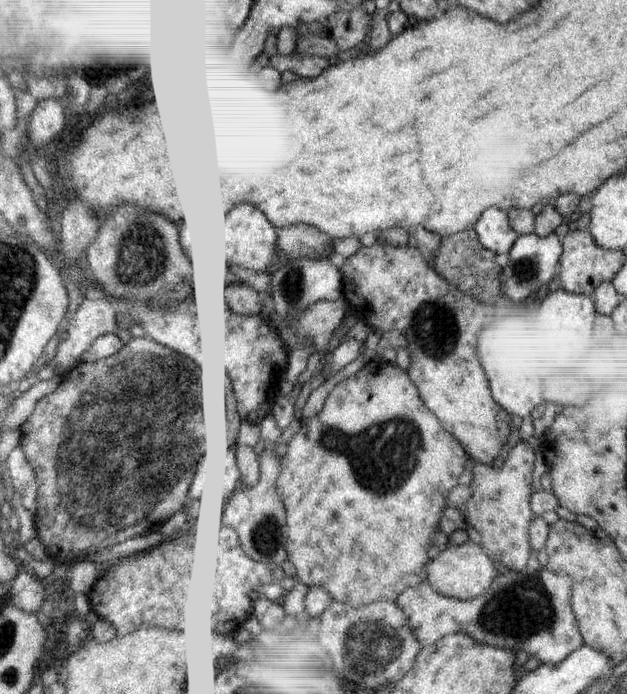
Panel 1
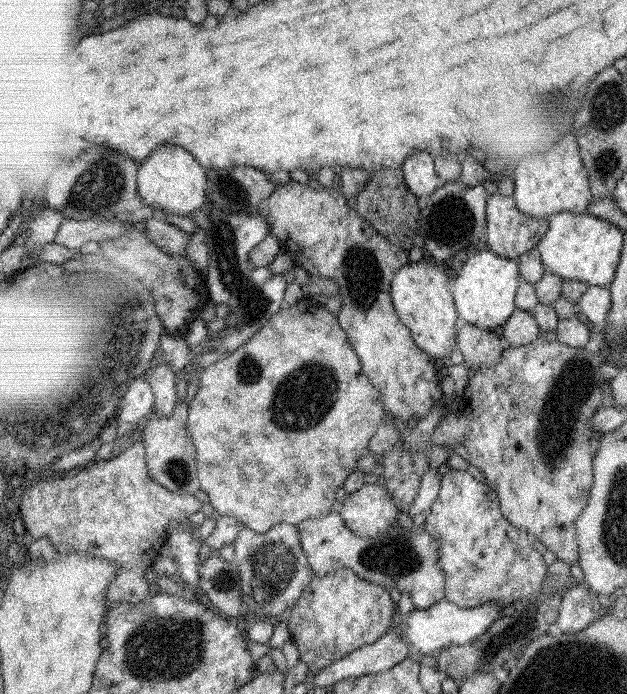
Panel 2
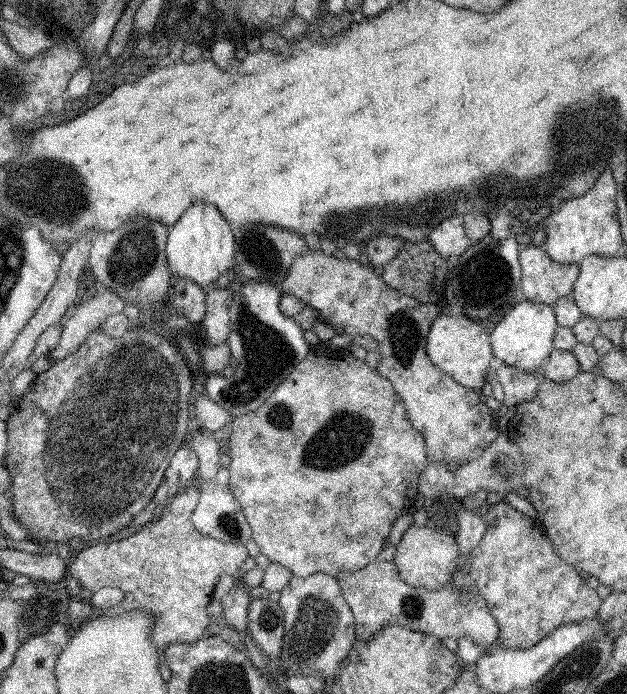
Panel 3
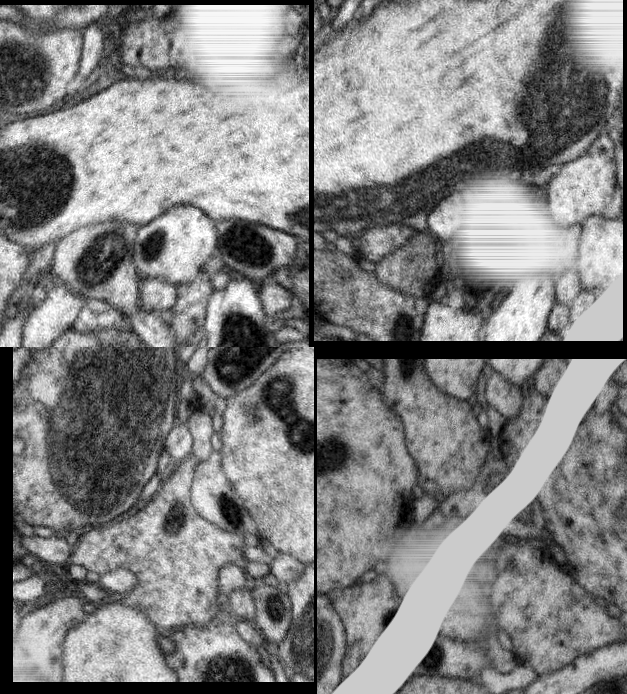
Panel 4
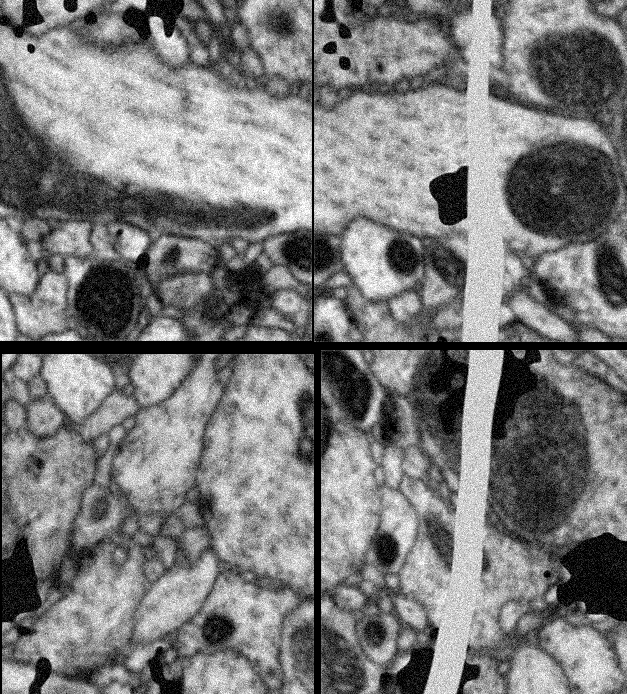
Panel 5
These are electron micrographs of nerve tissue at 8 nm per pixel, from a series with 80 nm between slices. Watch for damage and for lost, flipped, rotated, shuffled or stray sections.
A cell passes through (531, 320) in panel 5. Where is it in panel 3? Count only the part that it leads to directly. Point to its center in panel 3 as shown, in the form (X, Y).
(93, 311)

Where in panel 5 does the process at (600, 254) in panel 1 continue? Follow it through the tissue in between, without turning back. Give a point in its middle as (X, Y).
(39, 315)

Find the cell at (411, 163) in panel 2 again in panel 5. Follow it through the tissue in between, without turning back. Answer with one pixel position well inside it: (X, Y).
(131, 243)

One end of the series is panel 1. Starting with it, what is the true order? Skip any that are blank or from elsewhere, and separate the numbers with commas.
1, 2, 3, 4, 5

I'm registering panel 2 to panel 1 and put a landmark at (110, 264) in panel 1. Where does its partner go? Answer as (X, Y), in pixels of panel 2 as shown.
(68, 177)

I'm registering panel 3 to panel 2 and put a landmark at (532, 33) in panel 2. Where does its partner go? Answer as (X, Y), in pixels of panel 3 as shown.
(564, 62)

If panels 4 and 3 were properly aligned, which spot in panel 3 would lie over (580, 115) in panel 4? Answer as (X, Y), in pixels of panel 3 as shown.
(595, 150)

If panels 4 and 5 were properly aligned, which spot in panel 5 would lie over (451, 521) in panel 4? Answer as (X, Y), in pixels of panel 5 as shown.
(157, 526)

